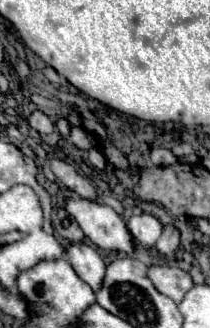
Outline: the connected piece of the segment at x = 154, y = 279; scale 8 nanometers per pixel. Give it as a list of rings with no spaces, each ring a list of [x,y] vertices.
[[[149,267],[149,279],[155,285],[155,289],[167,297],[171,297],[175,303],[181,303],[183,295],[193,287],[191,275],[183,269],[175,267]]]

